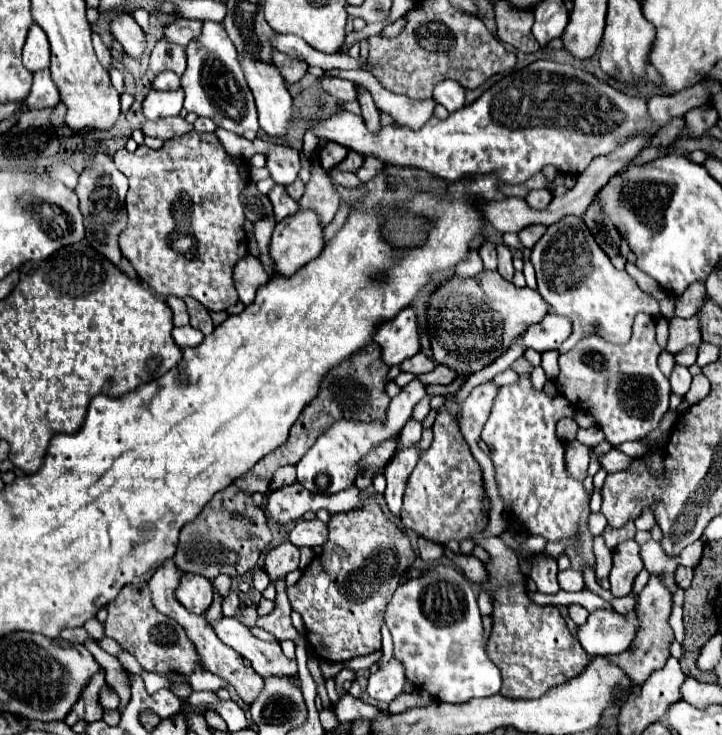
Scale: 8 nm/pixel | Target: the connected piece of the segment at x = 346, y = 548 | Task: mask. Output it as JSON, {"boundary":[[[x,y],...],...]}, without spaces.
{"boundary":[[[366,501],[360,509],[332,515],[328,523],[328,543],[314,561],[304,569],[300,581],[288,589],[288,599],[294,611],[302,615],[306,639],[316,657],[332,663],[350,661],[360,655],[368,655],[380,649],[380,625],[382,613],[398,587],[398,579],[414,563],[414,551],[408,537],[390,523],[376,501]]]}

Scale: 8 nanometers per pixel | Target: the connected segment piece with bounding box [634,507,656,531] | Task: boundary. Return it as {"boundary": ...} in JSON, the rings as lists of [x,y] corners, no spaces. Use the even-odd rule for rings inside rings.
{"boundary":[[[646,507],[646,509],[642,511],[642,515],[640,515],[634,523],[636,523],[636,527],[638,527],[638,529],[646,529],[646,531],[650,531],[650,529],[652,529],[652,525],[656,523],[656,521],[654,521],[654,513],[652,513],[652,509],[648,509],[648,507]]]}

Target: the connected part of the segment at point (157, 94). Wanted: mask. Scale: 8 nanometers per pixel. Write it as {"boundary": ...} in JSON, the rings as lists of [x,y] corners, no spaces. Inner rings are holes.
{"boundary":[[[184,89],[174,91],[150,91],[142,103],[144,115],[152,121],[164,117],[176,117],[182,111],[184,103]]]}

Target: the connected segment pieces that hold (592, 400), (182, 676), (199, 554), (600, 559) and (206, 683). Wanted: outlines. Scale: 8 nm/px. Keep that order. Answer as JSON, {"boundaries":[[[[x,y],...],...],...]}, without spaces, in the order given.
{"boundaries":[[[[638,313],[634,319],[632,339],[626,345],[614,345],[600,335],[588,335],[575,347],[584,348],[584,352],[594,349],[594,355],[588,361],[583,361],[584,354],[573,354],[572,351],[560,355],[560,375],[556,379],[558,393],[576,409],[594,415],[606,441],[614,447],[624,441],[644,439],[658,429],[668,411],[670,381],[658,369],[662,347],[656,343],[654,327],[656,321],[650,315]]],[[[146,583],[124,585],[124,589],[118,593],[118,597],[114,601],[108,603],[106,609],[108,609],[108,619],[104,623],[106,637],[112,637],[114,641],[124,645],[124,651],[132,653],[144,671],[152,671],[160,677],[170,679],[172,683],[190,685],[190,675],[196,669],[204,667],[202,659],[200,659],[194,643],[188,639],[186,631],[176,621],[158,613],[152,607]]],[[[230,485],[218,491],[194,521],[184,525],[174,561],[180,565],[180,571],[204,575],[210,581],[220,573],[238,579],[256,565],[262,549],[270,543],[270,539],[272,535],[266,525],[263,508],[256,505],[250,495]]],[[[594,537],[594,553],[596,553],[596,577],[608,577],[612,569],[612,551],[606,547],[604,537]]],[[[200,671],[200,673],[194,673],[192,675],[192,687],[196,691],[218,691],[218,689],[224,689],[228,687],[228,683],[224,683],[224,679],[216,677],[214,673],[206,673],[206,671]]]]}

